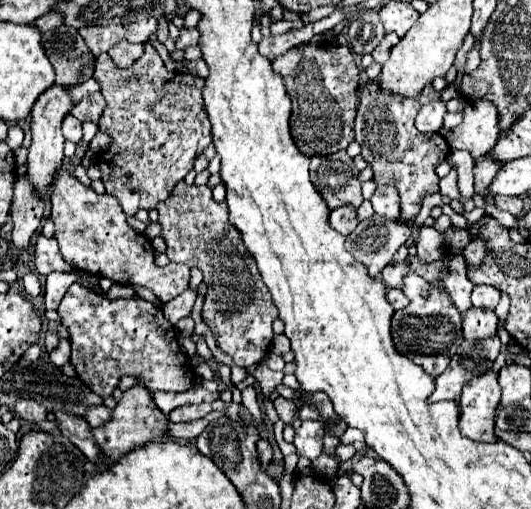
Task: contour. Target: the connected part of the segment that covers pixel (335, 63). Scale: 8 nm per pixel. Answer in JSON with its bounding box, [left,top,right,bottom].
[272,45,360,155]

